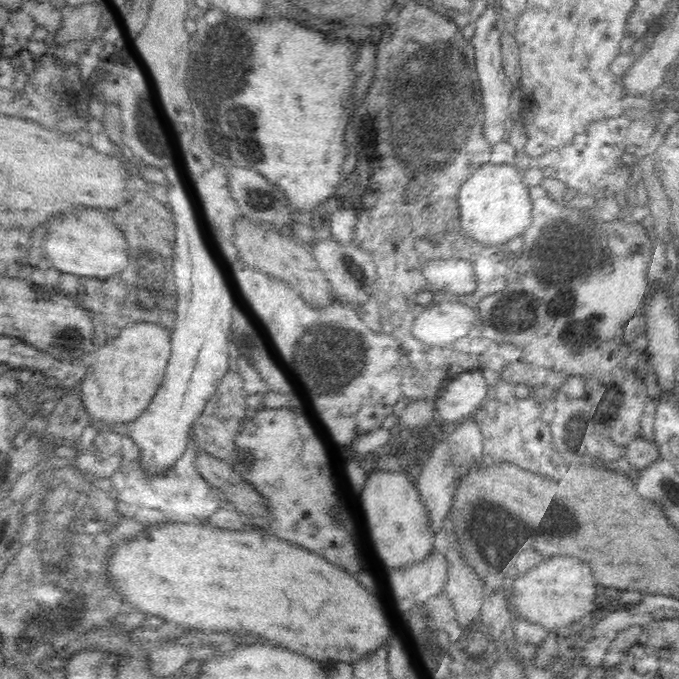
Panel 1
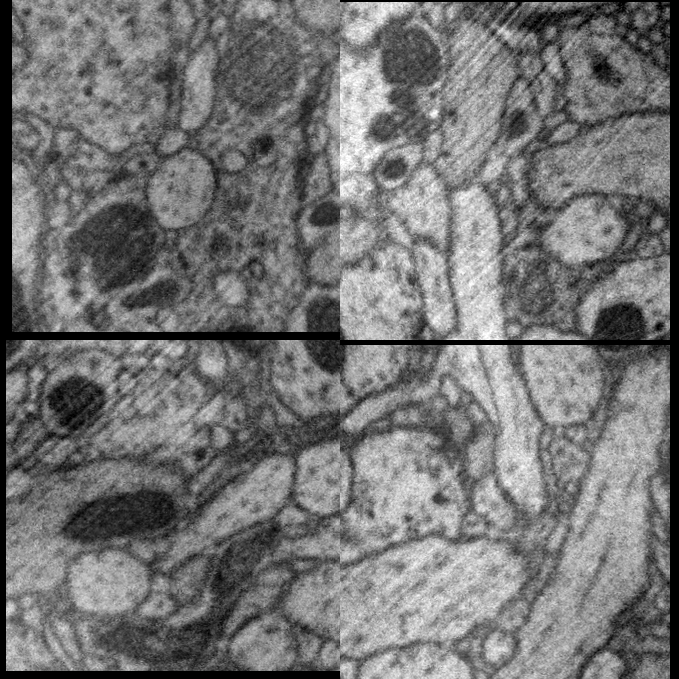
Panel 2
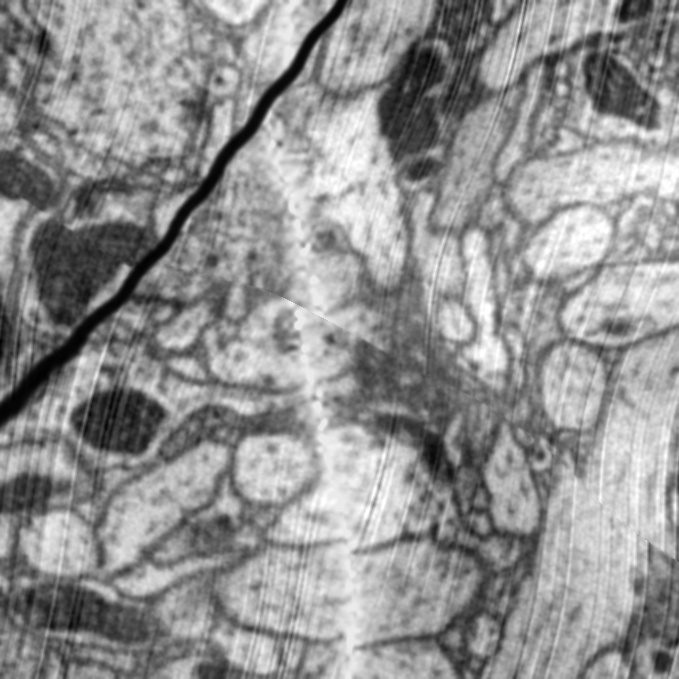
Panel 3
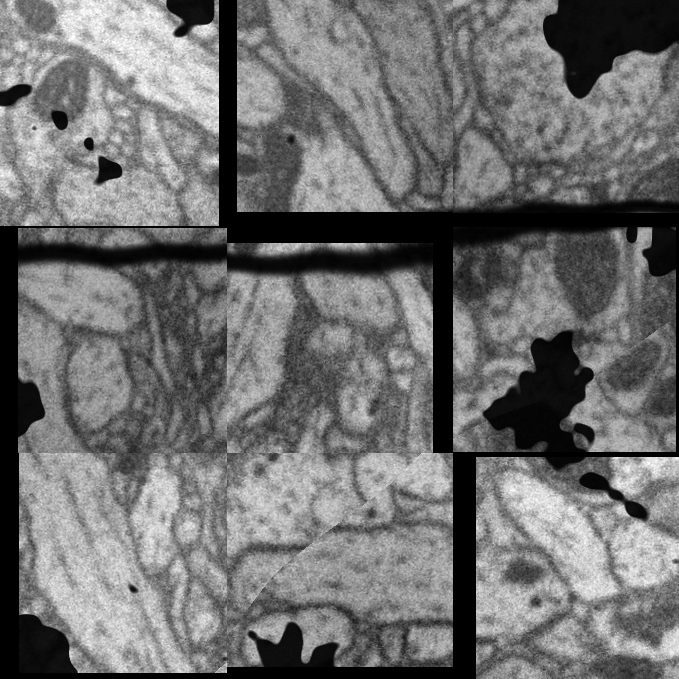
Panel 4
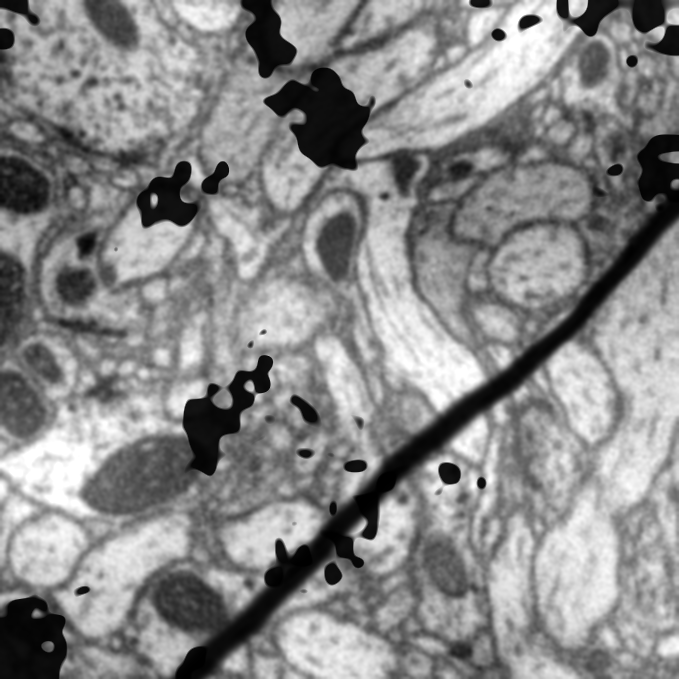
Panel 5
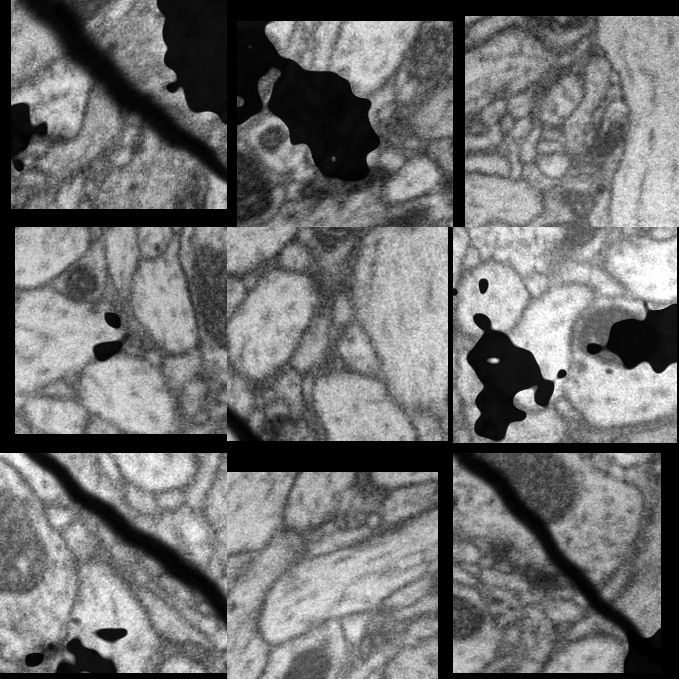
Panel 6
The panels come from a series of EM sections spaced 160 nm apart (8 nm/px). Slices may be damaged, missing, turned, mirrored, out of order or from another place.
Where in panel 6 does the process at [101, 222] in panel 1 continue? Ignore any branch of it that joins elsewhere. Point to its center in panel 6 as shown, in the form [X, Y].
[251, 227]

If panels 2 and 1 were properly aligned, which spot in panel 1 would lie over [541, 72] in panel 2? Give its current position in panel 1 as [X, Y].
[129, 73]

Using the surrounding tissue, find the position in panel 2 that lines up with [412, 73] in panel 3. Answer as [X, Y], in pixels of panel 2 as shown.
[392, 68]

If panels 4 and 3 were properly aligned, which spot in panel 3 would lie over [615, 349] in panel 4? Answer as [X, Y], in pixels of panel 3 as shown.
[39, 345]

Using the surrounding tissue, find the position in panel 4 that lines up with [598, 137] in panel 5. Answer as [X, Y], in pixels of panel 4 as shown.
[73, 153]

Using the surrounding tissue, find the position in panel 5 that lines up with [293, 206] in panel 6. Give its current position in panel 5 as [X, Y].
[69, 415]

